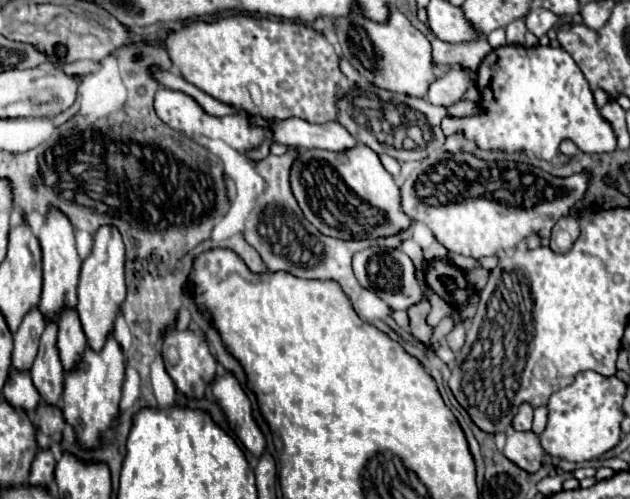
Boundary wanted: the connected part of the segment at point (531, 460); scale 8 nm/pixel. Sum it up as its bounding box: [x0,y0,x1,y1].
[504,430,544,472]

